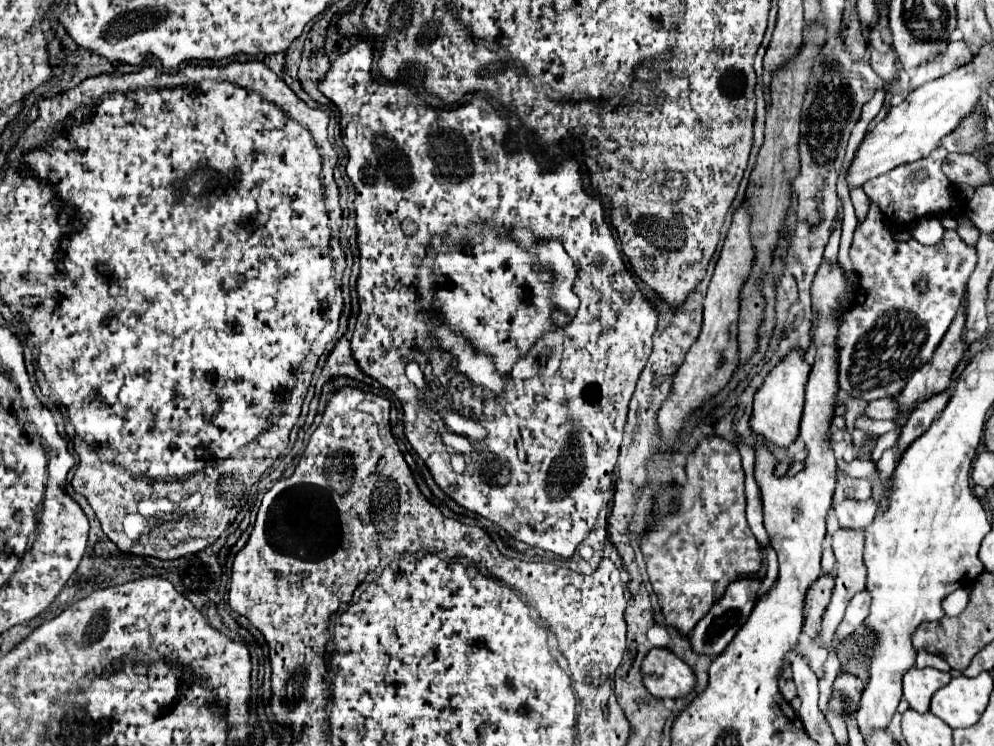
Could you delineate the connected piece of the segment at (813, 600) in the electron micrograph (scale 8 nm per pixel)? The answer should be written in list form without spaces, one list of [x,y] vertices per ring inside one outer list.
[[[822,576],[808,590],[808,596],[806,596],[806,626],[804,626],[804,632],[810,638],[814,638],[816,630],[818,630],[818,618],[822,616],[822,610],[830,602],[830,590],[832,590],[832,586],[834,586],[832,576],[828,576],[828,578]]]

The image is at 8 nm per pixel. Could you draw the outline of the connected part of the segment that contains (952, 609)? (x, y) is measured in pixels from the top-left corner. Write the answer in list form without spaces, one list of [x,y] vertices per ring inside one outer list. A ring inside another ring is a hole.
[[[966,588],[956,590],[954,594],[950,594],[950,598],[944,598],[944,600],[942,600],[942,610],[944,610],[944,614],[946,614],[946,616],[956,616],[958,612],[962,612],[962,610],[966,608],[968,598],[970,598],[970,594],[968,594]]]

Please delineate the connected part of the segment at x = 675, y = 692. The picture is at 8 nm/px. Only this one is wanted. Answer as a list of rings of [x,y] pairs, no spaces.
[[[652,648],[650,654],[646,654],[646,662],[642,662],[642,674],[646,688],[658,700],[684,698],[696,686],[694,670],[676,654],[662,648]]]

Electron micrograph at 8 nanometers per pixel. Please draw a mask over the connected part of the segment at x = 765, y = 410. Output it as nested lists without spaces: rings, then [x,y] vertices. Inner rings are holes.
[[[792,350],[764,380],[762,388],[754,396],[754,410],[750,416],[750,428],[752,434],[772,442],[778,448],[788,448],[794,444],[798,436],[798,422],[802,416],[802,406],[804,406],[804,386],[808,380],[810,366],[804,362],[804,354],[798,350]]]

